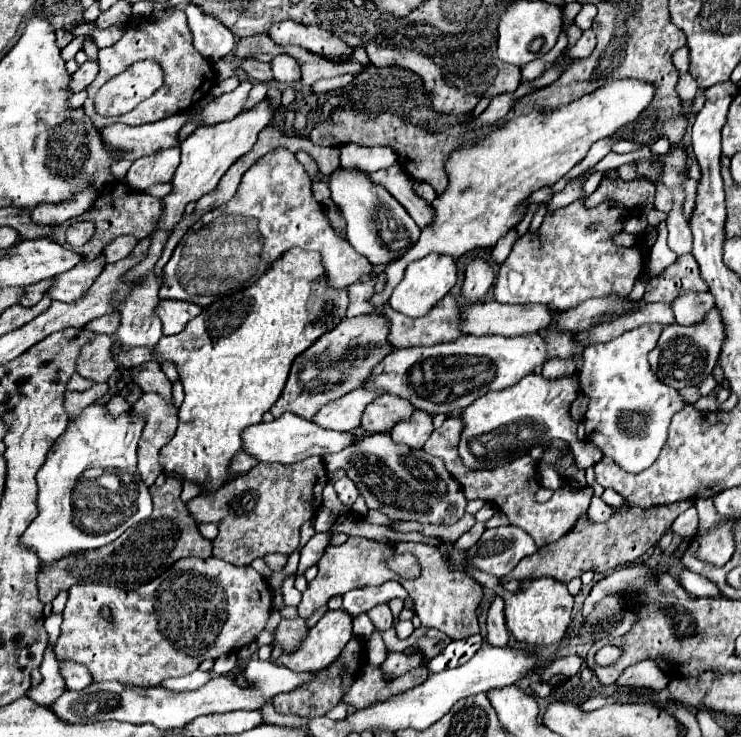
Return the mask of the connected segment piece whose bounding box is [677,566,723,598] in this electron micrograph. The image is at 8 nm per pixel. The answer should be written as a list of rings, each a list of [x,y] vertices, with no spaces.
[[[679,566],[677,572],[677,582],[695,598],[721,598],[721,590],[717,590],[715,582],[711,582],[709,578],[687,570],[685,566]]]

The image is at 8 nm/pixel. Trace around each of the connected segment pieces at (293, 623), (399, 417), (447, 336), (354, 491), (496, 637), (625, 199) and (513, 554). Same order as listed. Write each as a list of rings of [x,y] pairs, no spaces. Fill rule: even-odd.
[[[305,618],[281,620],[275,630],[275,638],[271,646],[281,646],[283,654],[293,654],[301,646],[301,640],[307,638],[307,634],[309,634],[309,626],[305,624]]]
[[[383,394],[365,408],[361,428],[369,434],[391,432],[397,422],[409,420],[413,416],[413,410],[415,406],[411,402],[405,402],[405,398],[393,398],[391,394]]]
[[[449,292],[443,300],[435,304],[435,308],[421,318],[407,318],[405,314],[395,312],[389,304],[383,308],[383,314],[391,320],[389,342],[395,348],[407,346],[433,346],[437,342],[449,342],[461,336],[457,330],[457,314],[461,306],[457,298]]]
[[[345,476],[334,483],[334,488],[342,504],[352,508],[359,496],[359,491],[353,481]]]
[[[497,596],[489,610],[487,610],[487,642],[491,646],[505,646],[509,640],[509,632],[505,626],[505,612],[503,612],[503,598]]]
[[[601,180],[599,188],[585,198],[585,208],[595,208],[601,202],[613,200],[623,208],[637,208],[641,214],[647,214],[655,208],[655,186],[649,180]]]
[[[501,526],[483,532],[481,540],[467,550],[467,566],[497,578],[509,574],[517,562],[539,548],[533,538],[517,526]]]

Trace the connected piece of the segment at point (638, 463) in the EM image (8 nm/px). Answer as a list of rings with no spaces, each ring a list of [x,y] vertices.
[[[661,324],[639,326],[635,330],[621,334],[619,338],[613,338],[611,342],[593,344],[593,346],[589,346],[589,350],[585,350],[581,368],[577,372],[581,392],[585,396],[589,396],[589,406],[583,416],[585,438],[591,444],[595,444],[603,452],[603,456],[613,458],[613,462],[617,462],[617,466],[621,466],[621,470],[625,470],[629,474],[637,474],[637,472],[649,468],[657,460],[659,452],[663,450],[663,446],[667,442],[667,430],[669,430],[671,418],[687,406],[685,398],[675,388],[659,382],[657,376],[649,368],[647,354],[655,348],[661,330],[663,330]]]

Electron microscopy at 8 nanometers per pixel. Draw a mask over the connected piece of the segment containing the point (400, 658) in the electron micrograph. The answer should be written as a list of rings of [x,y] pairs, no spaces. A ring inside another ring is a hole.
[[[415,650],[413,654],[405,654],[405,652],[387,652],[387,658],[385,662],[379,666],[381,672],[389,674],[391,680],[407,674],[407,672],[413,672],[417,668],[423,668],[425,666],[425,656]]]

